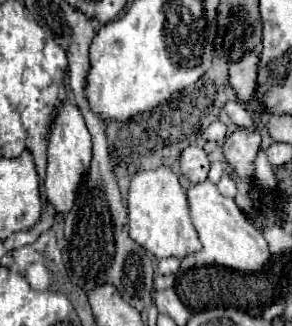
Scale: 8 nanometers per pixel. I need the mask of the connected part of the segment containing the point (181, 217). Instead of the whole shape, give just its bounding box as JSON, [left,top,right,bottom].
[128,167,202,260]

